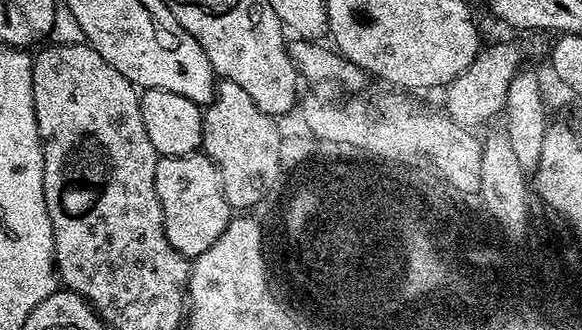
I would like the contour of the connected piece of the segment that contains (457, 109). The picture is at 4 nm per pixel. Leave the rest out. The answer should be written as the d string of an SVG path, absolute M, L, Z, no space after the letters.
M496 43L493 47L485 46L476 60L453 83L449 83L446 88L444 103L446 114L455 123L461 123L463 127L469 129L479 128L479 123L484 123L487 119L499 116L504 110L504 102L508 96L510 83L514 77L522 70L524 55L520 52L520 47L516 43Z

